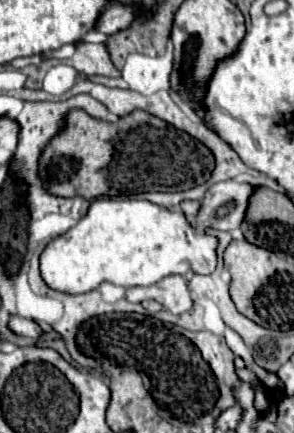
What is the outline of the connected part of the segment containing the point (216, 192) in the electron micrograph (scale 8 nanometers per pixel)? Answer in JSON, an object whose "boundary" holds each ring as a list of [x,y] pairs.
{"boundary":[[[224,180],[208,188],[198,220],[216,230],[236,230],[246,218],[250,198],[258,186],[250,182]]]}

